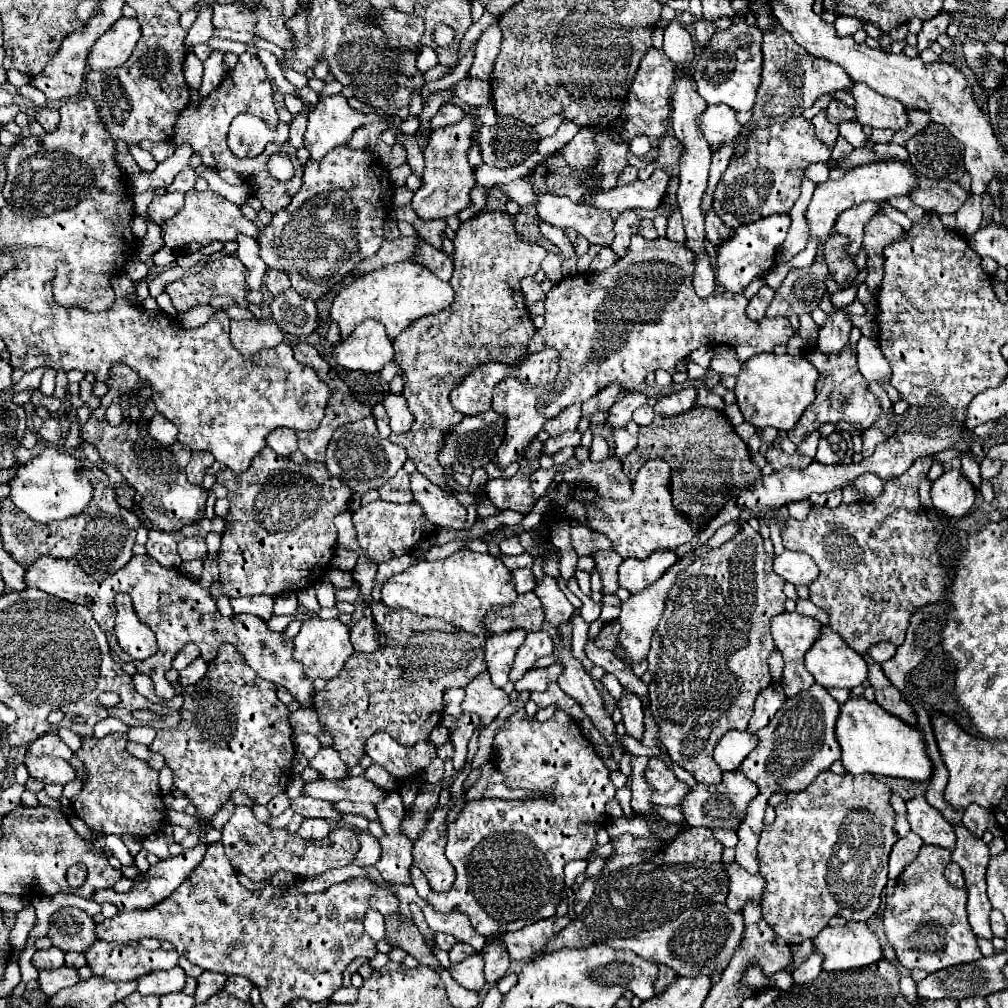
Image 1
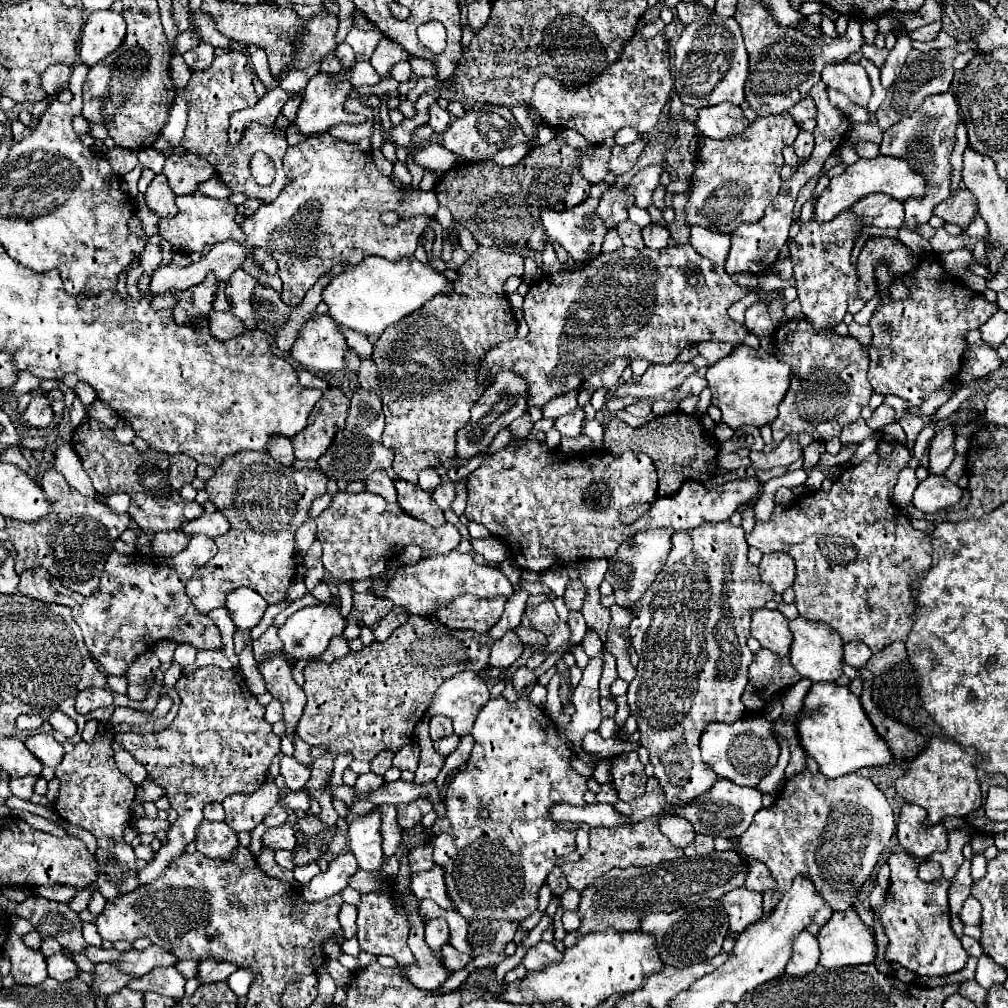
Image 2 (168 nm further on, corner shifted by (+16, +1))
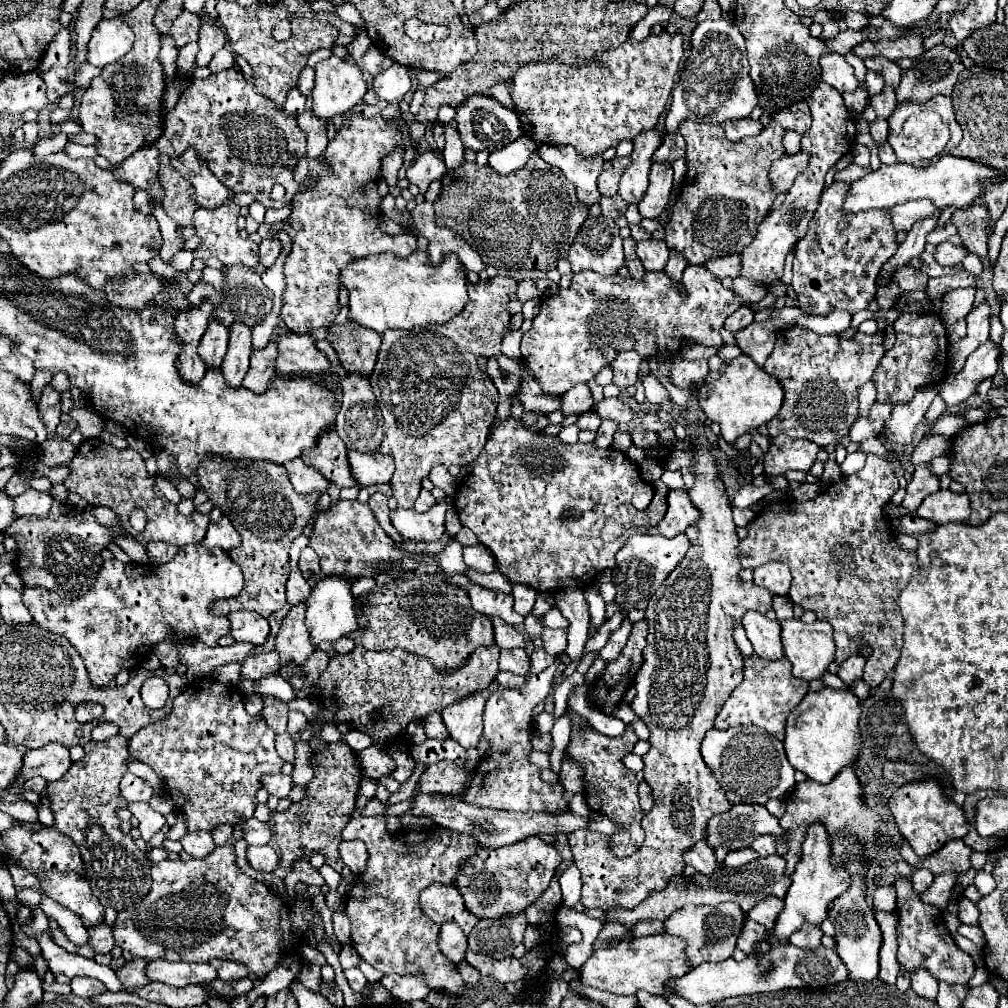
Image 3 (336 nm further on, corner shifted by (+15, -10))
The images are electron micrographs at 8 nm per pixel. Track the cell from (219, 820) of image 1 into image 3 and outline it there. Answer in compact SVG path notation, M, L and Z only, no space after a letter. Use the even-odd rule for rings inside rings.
M221 823L221 825L217 825L217 827L211 831L211 835L213 835L215 843L217 843L217 845L221 845L221 843L227 843L229 835L233 833L231 829L233 829L233 827L231 827L229 823Z

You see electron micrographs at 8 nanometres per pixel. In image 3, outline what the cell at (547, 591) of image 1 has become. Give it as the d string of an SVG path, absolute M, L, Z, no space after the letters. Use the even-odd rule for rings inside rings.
M545 627L541 639L543 639L543 649L545 649L549 655L563 653L565 647L567 647L565 629L549 629L549 627Z

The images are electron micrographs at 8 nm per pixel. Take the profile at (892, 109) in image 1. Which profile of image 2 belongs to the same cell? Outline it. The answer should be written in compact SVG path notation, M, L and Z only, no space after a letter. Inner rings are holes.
M844 60L844 62L838 62L838 64L826 64L824 70L822 70L822 80L830 88L844 92L858 106L866 106L870 96L872 96L868 74L856 62Z

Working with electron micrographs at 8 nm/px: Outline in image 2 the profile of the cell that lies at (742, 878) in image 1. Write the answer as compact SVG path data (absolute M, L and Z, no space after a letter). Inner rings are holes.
M736 888L720 898L724 904L728 916L730 916L730 932L740 934L744 932L752 922L760 920L762 910L762 896L756 892L750 892L746 888Z

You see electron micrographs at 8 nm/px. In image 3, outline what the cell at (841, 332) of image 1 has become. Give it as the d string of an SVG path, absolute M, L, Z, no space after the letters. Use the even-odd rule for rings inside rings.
M833 183L829 189L823 191L819 207L809 223L809 229L803 239L797 241L795 247L795 261L793 261L793 291L797 293L799 307L809 315L829 315L833 309L849 311L851 315L869 307L875 299L875 279L881 267L895 255L897 239L893 225L889 223L889 215L885 211L861 211L857 215L841 213L841 203L845 201L845 191L849 189L847 183Z

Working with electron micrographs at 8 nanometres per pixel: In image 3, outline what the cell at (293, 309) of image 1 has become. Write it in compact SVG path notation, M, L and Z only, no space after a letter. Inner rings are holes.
M233 265L223 273L223 301L215 305L213 317L227 323L227 327L233 321L243 321L251 327L261 323L271 313L273 291L267 289L261 277L247 267Z

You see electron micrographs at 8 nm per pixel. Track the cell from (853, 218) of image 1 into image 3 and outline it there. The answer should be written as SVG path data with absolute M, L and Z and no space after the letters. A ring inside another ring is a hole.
M921 199L917 203L905 203L905 205L897 205L893 209L887 209L887 213L891 215L891 223L893 223L895 231L907 233L917 219L925 219L929 215L935 215L935 213L939 213L939 209L933 203Z

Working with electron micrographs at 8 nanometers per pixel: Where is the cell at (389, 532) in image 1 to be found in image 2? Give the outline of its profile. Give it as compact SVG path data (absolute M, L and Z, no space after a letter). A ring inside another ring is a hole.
M366 490L358 494L338 492L330 506L316 518L316 526L316 540L322 542L322 564L342 582L366 580L382 574L388 560L400 556L408 544L420 546L424 556L430 558L452 552L462 540L456 526L446 522L440 528L432 528L402 512L398 504L388 504L382 496Z

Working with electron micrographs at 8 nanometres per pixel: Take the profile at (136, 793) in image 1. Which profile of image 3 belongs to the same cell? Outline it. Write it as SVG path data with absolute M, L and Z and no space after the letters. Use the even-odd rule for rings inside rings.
M113 735L99 743L89 741L83 749L85 757L73 763L57 783L47 785L51 809L55 811L55 829L69 835L79 845L91 891L101 905L123 911L147 895L151 887L147 857L143 851L137 851L129 835L121 833L121 819L117 817L117 809L127 807L127 801L119 793L121 775L127 773L127 739Z

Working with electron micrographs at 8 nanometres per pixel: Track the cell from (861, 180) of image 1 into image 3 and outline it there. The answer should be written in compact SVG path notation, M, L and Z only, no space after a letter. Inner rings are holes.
M943 155L935 165L917 169L907 163L895 163L895 165L881 165L877 171L867 173L863 179L855 181L849 191L847 199L843 203L845 213L859 213L869 209L889 209L907 201L919 201L929 199L939 209L947 205L965 207L973 203L981 193L981 179L985 177L1001 177L1001 171L995 171L991 167L979 165L977 161L955 157L955 155Z

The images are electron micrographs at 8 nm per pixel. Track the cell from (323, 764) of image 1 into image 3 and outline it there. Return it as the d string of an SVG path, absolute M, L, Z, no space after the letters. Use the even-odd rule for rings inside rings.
M277 773L277 775L265 775L263 779L263 787L271 793L271 795L277 795L279 799L283 797L289 797L291 789L293 789L293 781L291 781L291 775L285 775L285 773Z

